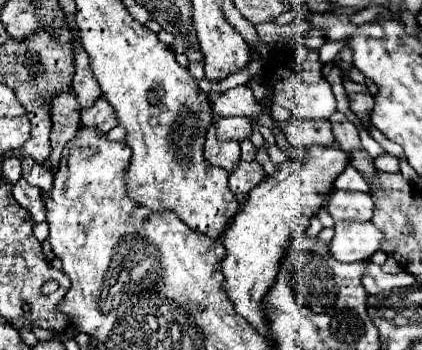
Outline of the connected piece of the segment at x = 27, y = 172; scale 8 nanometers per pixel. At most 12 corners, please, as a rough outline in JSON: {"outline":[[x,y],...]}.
{"outline":[[28,157],[22,159],[22,177],[48,191],[52,171]]}

